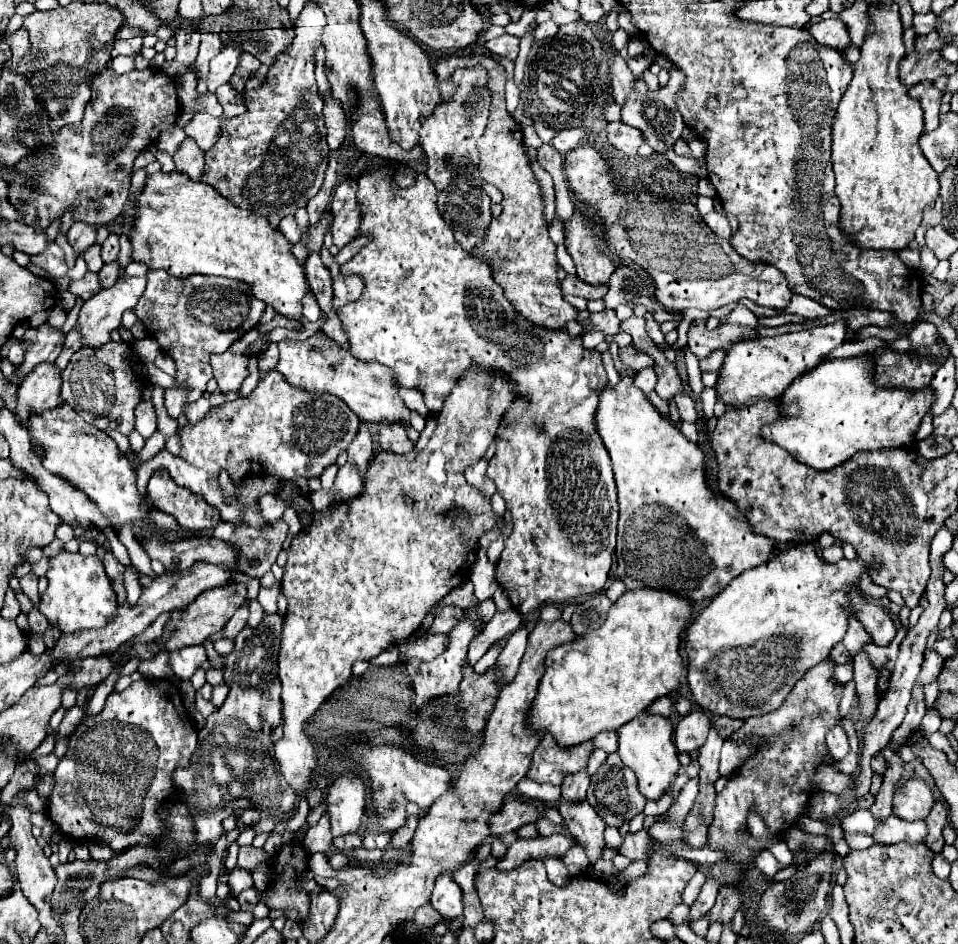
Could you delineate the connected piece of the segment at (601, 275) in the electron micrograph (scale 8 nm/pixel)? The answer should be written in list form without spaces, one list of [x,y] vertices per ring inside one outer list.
[[[581,212],[565,224],[565,246],[571,254],[577,276],[587,284],[609,284],[615,266],[605,258],[605,244],[599,228]]]

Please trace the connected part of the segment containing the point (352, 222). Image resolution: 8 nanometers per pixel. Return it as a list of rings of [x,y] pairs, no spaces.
[[[343,180],[333,192],[333,202],[331,202],[331,212],[335,216],[335,220],[333,220],[333,244],[337,248],[347,246],[351,240],[355,240],[359,236],[361,212],[357,208],[355,192],[357,192],[355,180]]]

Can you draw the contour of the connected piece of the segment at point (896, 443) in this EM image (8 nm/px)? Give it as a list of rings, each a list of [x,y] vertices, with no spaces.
[[[869,354],[849,360],[823,362],[819,364],[819,368],[805,372],[779,398],[781,418],[761,428],[763,440],[769,440],[771,444],[779,444],[797,462],[807,464],[815,470],[831,470],[843,464],[845,460],[849,460],[857,452],[871,452],[883,448],[909,448],[913,444],[913,434],[919,428],[921,418],[927,414],[929,406],[933,404],[933,390],[931,388],[915,390],[915,392],[883,390],[883,388],[875,388],[873,376],[875,376],[875,364]]]

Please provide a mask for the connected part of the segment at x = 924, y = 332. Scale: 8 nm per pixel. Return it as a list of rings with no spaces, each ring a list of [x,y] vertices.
[[[921,322],[921,324],[917,324],[917,326],[909,332],[907,338],[913,342],[915,348],[917,348],[917,346],[935,346],[937,328],[935,328],[935,324],[931,324],[931,322]]]

